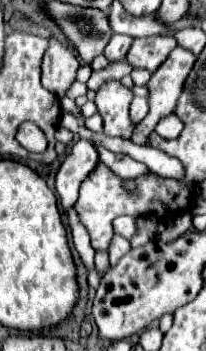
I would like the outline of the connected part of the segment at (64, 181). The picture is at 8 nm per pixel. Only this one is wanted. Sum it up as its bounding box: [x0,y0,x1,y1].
[56,140,98,212]

